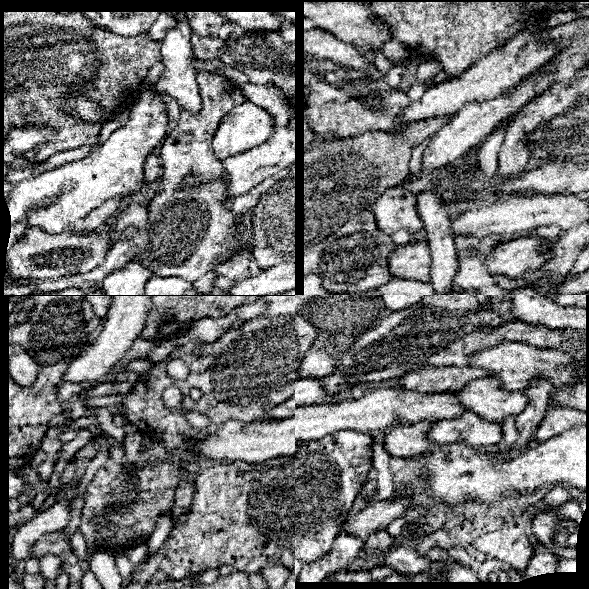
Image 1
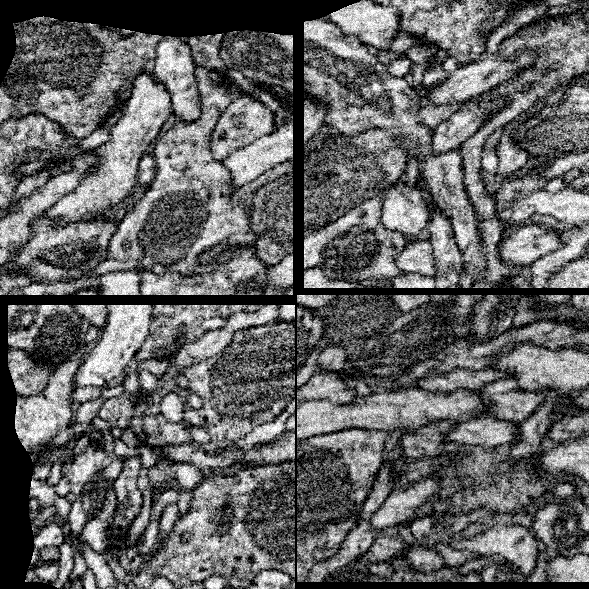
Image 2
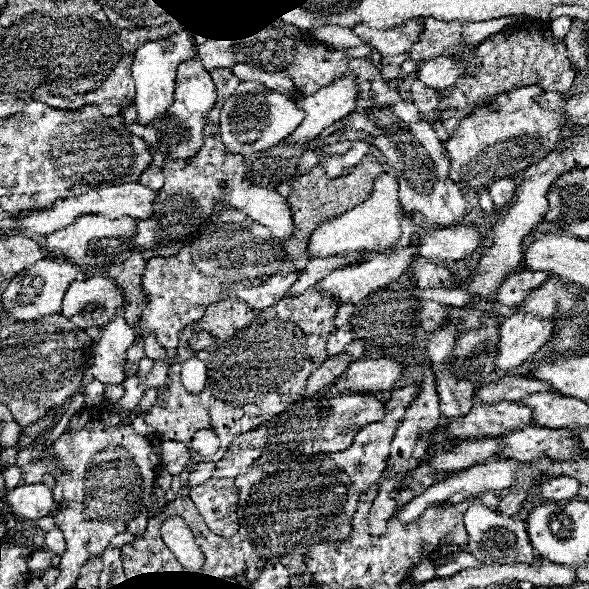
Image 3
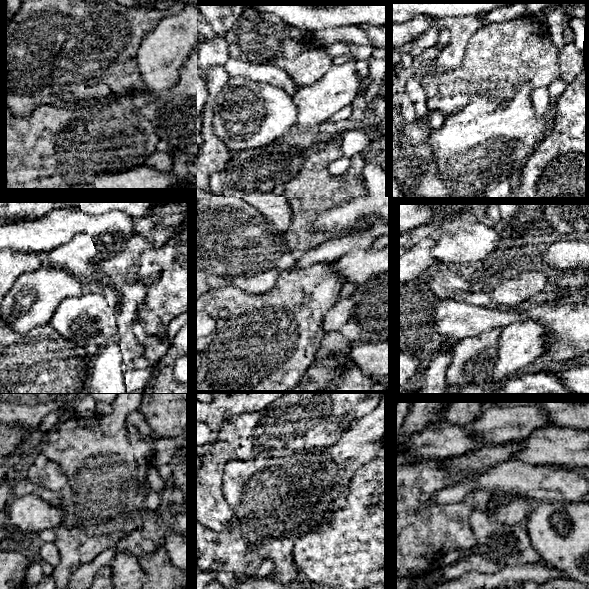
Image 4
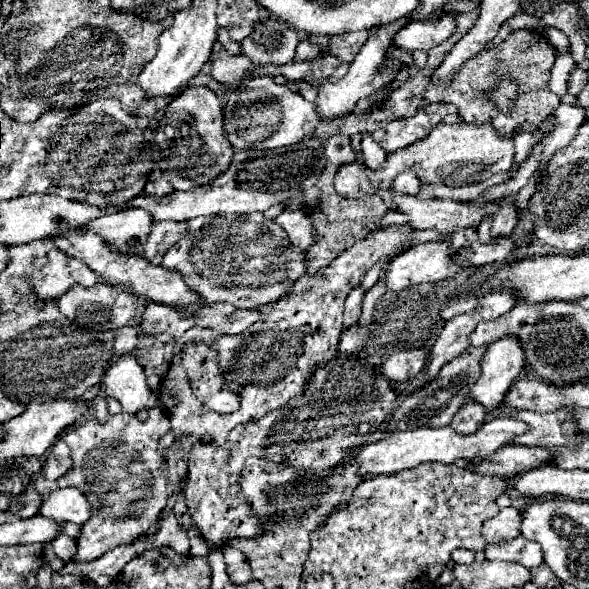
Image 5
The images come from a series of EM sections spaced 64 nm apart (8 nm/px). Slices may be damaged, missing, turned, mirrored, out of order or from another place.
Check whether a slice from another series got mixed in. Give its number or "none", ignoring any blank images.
none

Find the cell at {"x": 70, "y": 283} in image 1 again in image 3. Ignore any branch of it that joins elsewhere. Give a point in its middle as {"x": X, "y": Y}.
{"x": 192, "y": 188}

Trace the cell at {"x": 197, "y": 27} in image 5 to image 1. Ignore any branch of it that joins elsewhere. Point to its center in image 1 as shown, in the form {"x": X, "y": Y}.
{"x": 115, "y": 171}

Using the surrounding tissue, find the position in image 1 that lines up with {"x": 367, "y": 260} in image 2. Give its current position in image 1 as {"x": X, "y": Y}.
{"x": 367, "y": 269}

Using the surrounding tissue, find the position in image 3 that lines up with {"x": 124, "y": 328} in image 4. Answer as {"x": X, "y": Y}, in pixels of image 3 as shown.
{"x": 135, "y": 332}

